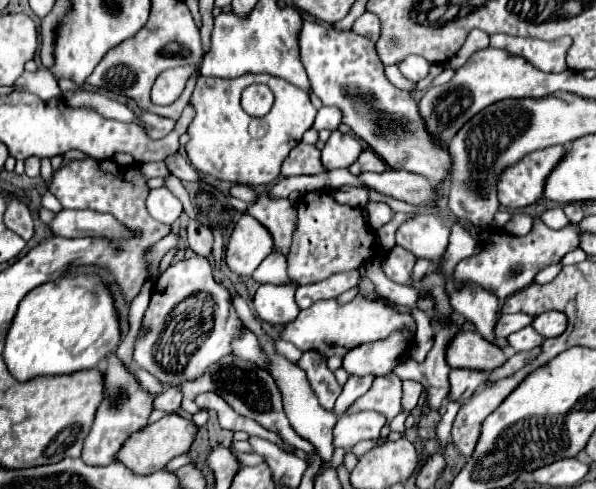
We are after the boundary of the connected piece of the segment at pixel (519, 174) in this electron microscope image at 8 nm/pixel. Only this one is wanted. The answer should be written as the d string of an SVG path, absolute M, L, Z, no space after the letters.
M549 146L527 154L519 164L507 168L497 186L501 206L517 210L537 202L543 196L545 178L563 156L565 146Z

